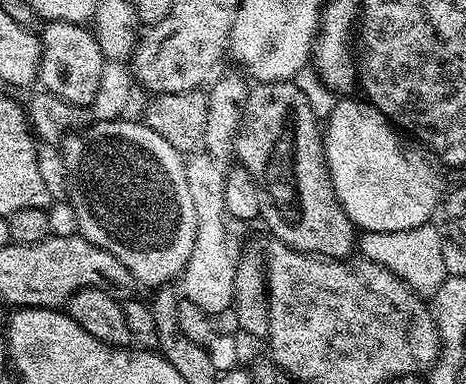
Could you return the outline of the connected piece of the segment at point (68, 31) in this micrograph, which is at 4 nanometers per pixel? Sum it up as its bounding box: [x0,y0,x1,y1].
[38,21,105,106]

